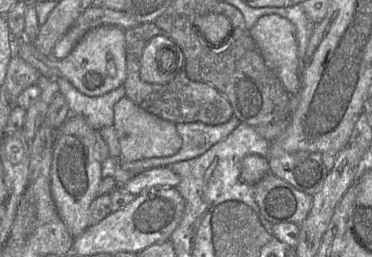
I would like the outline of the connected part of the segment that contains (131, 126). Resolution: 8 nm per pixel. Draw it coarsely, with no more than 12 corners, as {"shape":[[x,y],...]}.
{"shape":[[128,97],[114,105],[120,161],[168,157],[175,123]]}

